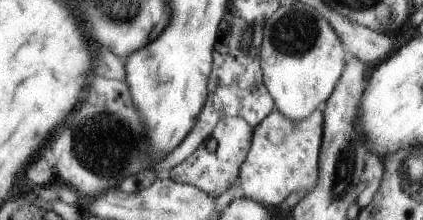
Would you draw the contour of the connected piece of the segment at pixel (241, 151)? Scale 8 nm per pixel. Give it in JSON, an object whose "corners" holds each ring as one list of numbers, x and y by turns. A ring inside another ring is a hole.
{"corners":[[222,116,209,138,218,142,214,152,207,150,206,142,201,143,185,160,167,170,166,176,175,182,193,185,216,199,230,186,239,182,240,168,248,155,253,128,239,117]]}

